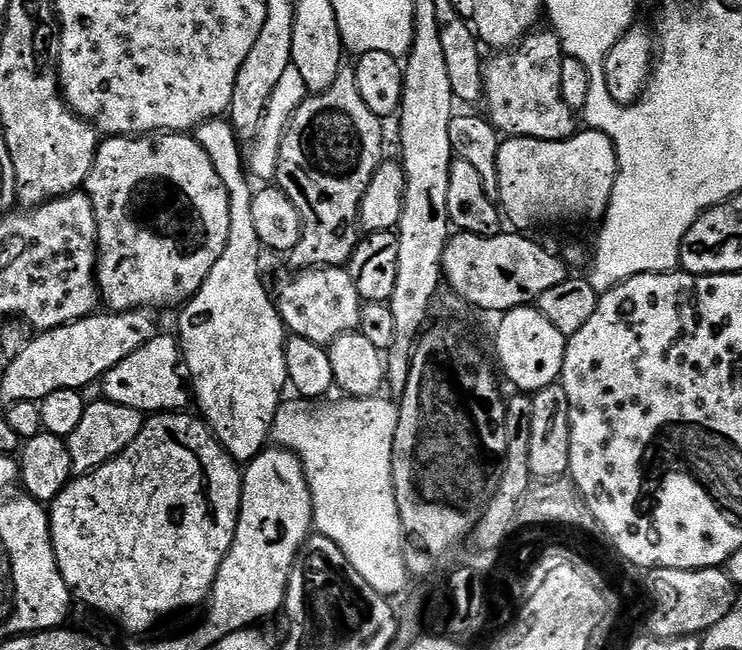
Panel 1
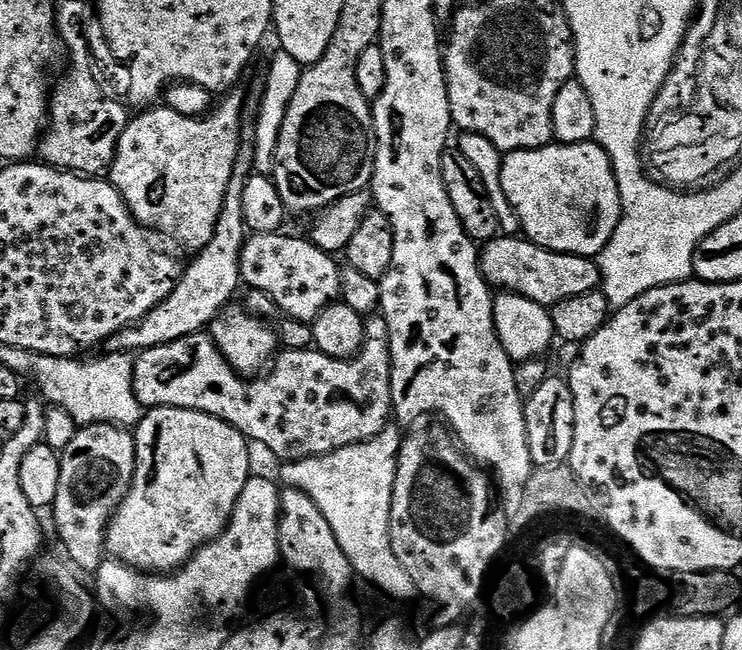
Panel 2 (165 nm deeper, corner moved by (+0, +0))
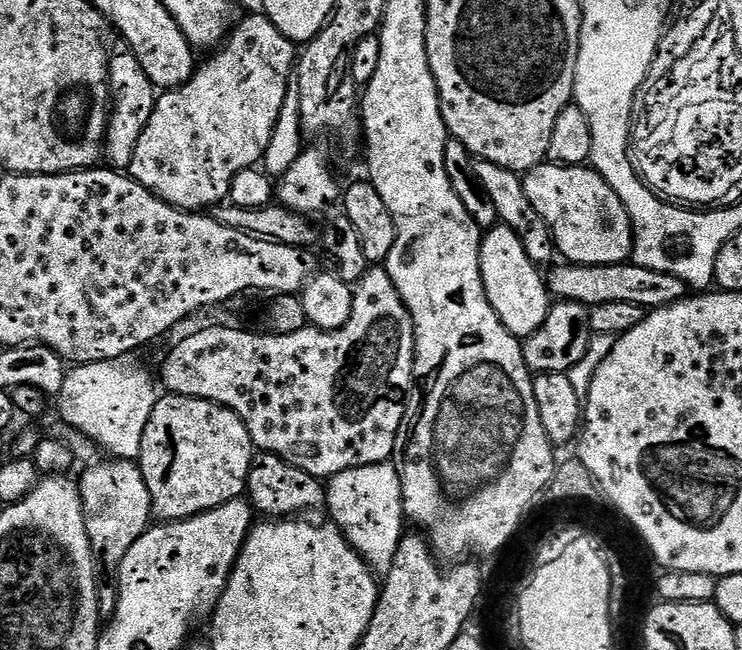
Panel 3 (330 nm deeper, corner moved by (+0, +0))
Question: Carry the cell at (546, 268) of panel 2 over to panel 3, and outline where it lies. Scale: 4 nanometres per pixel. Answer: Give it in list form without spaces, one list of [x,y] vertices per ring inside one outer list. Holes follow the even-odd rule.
[[[567,262],[558,264],[551,269],[553,272],[547,273],[546,276],[548,291],[557,301],[569,300],[585,306],[606,302],[630,302],[630,306],[642,306],[645,310],[655,310],[678,303],[690,292],[688,285],[680,278],[674,278],[669,272],[646,270],[646,266],[638,266],[631,262],[606,266]]]

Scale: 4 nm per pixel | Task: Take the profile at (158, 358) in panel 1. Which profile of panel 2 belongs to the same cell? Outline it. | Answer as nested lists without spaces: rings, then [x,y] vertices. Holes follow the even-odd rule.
[[[377,314],[367,321],[364,329],[364,344],[360,347],[360,353],[357,356],[351,356],[349,360],[339,360],[330,358],[326,354],[304,348],[292,348],[289,352],[281,351],[279,355],[271,361],[270,369],[272,373],[269,376],[257,375],[255,378],[245,378],[241,373],[235,372],[226,362],[226,358],[218,350],[218,346],[213,342],[211,335],[207,331],[195,332],[186,338],[178,338],[174,342],[166,342],[162,346],[154,346],[146,351],[139,353],[135,357],[133,366],[133,390],[137,395],[141,409],[150,408],[181,408],[182,410],[194,410],[195,412],[205,412],[238,430],[243,434],[245,440],[253,445],[261,444],[268,452],[273,452],[280,459],[280,462],[291,462],[294,460],[308,460],[311,456],[325,456],[334,450],[342,450],[351,444],[361,444],[367,440],[372,440],[375,436],[380,436],[382,430],[389,427],[392,415],[392,391],[390,390],[390,374],[392,373],[392,359],[390,358],[390,342],[388,341],[388,327],[384,317]]]

